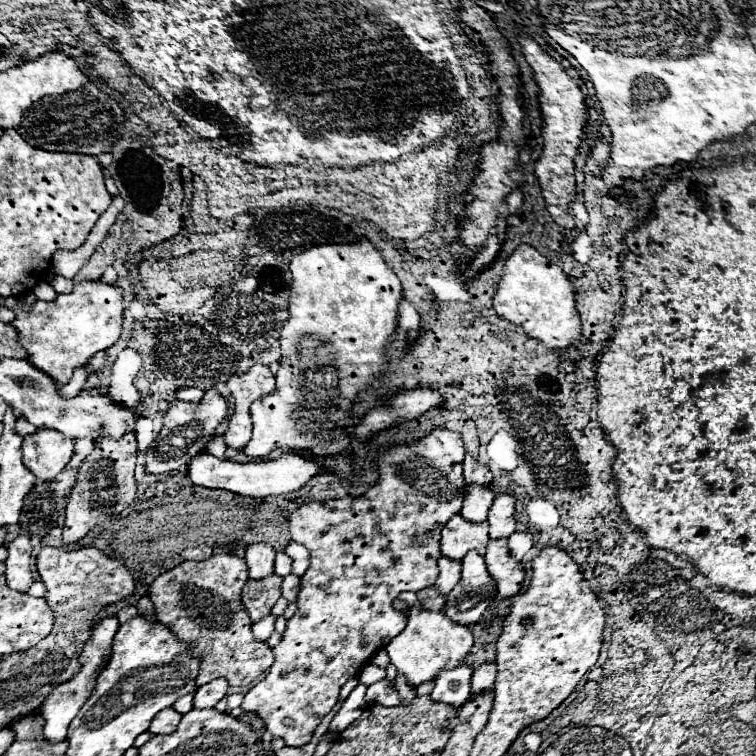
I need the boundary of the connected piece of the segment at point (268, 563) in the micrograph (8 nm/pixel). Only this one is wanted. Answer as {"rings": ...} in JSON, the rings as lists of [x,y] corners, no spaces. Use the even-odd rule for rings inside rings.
{"rings":[[[253,544],[247,548],[245,562],[249,568],[249,578],[251,580],[261,580],[273,572],[273,560],[275,560],[275,550],[269,544]]]}

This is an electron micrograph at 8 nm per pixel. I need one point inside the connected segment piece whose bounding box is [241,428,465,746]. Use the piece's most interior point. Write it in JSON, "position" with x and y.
{"position":[363,552]}

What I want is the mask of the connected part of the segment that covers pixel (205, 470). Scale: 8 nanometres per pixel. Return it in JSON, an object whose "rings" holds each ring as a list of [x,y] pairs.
{"rings":[[[199,452],[189,460],[189,470],[187,476],[191,484],[195,486],[205,486],[205,488],[223,488],[235,494],[243,496],[253,496],[253,498],[265,498],[265,496],[279,496],[287,492],[299,490],[309,478],[313,478],[319,472],[319,464],[305,460],[303,456],[295,452],[285,452],[277,460],[255,460],[247,464],[231,462],[231,460],[219,460],[211,456],[209,452]]]}

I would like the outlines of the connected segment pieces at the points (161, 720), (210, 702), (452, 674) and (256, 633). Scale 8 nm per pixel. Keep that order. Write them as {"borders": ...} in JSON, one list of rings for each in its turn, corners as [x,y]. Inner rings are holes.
{"borders":[[[[165,708],[161,710],[153,720],[151,720],[151,726],[149,726],[149,732],[151,734],[171,734],[177,724],[181,720],[181,714],[173,708]]],[[[215,678],[211,680],[209,684],[205,686],[199,686],[195,690],[195,700],[193,700],[193,708],[213,708],[225,694],[227,694],[227,680],[221,680],[221,678]]],[[[465,664],[457,666],[453,670],[439,672],[439,676],[435,680],[435,688],[431,692],[431,700],[451,704],[453,708],[463,706],[471,696],[471,686],[469,686],[471,674],[473,674],[473,670]]],[[[271,614],[259,620],[257,624],[253,624],[253,638],[259,642],[267,642],[269,636],[273,634],[273,624],[275,624],[275,618]]]]}

